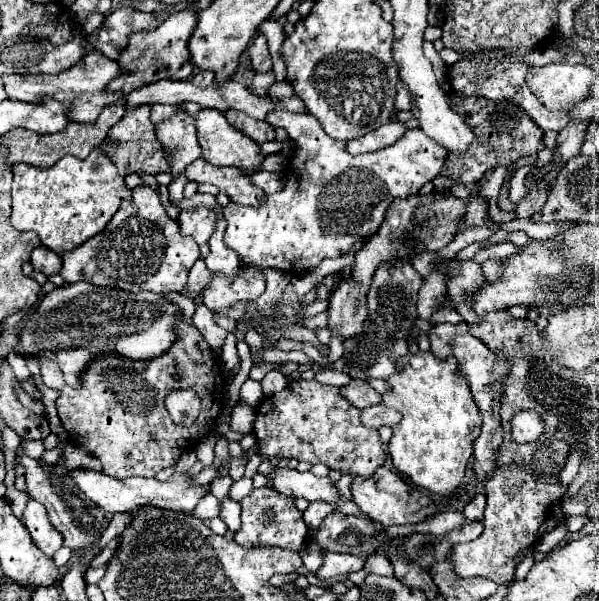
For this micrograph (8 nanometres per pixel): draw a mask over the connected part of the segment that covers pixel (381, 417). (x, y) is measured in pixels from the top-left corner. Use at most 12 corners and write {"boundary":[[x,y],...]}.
{"boundary":[[384,403],[362,409],[366,427],[394,427],[400,411]]}

